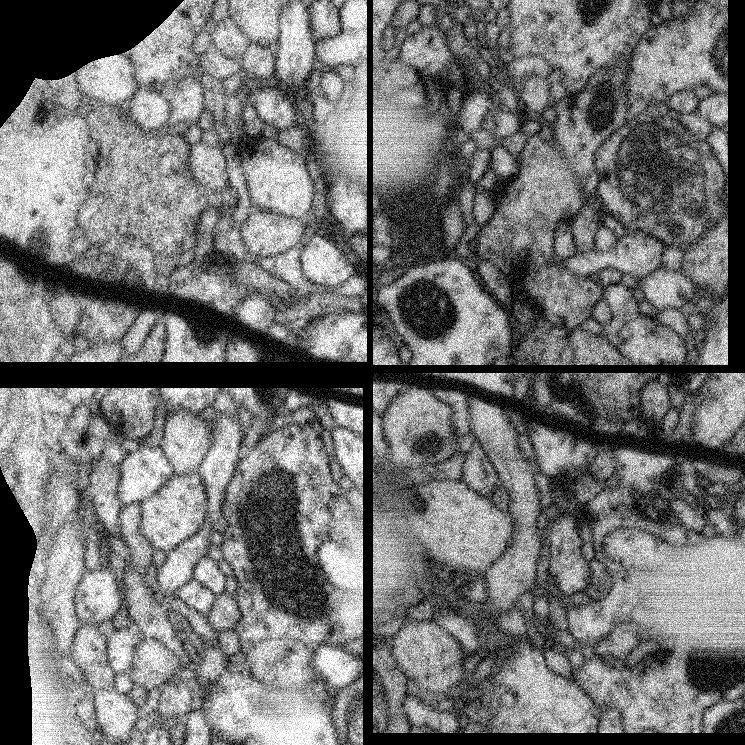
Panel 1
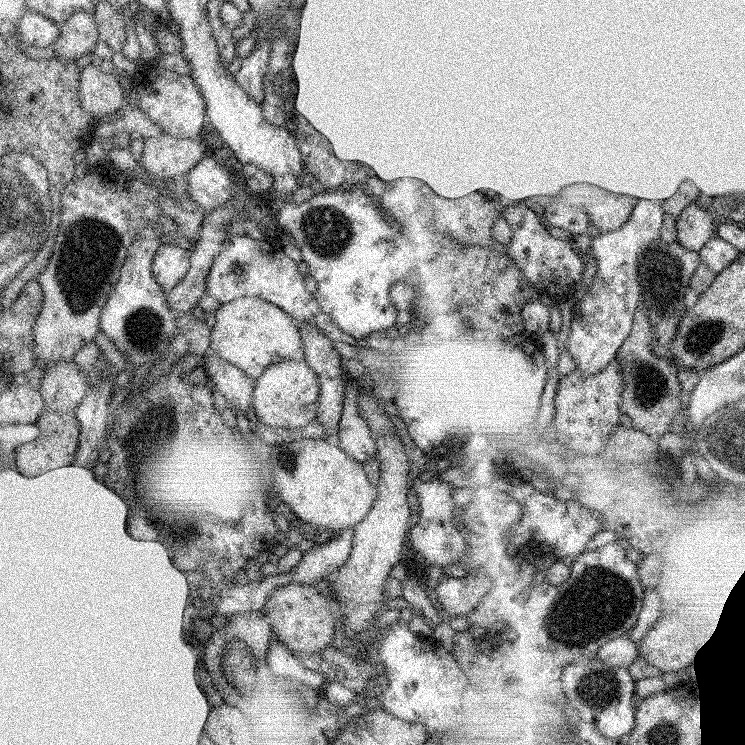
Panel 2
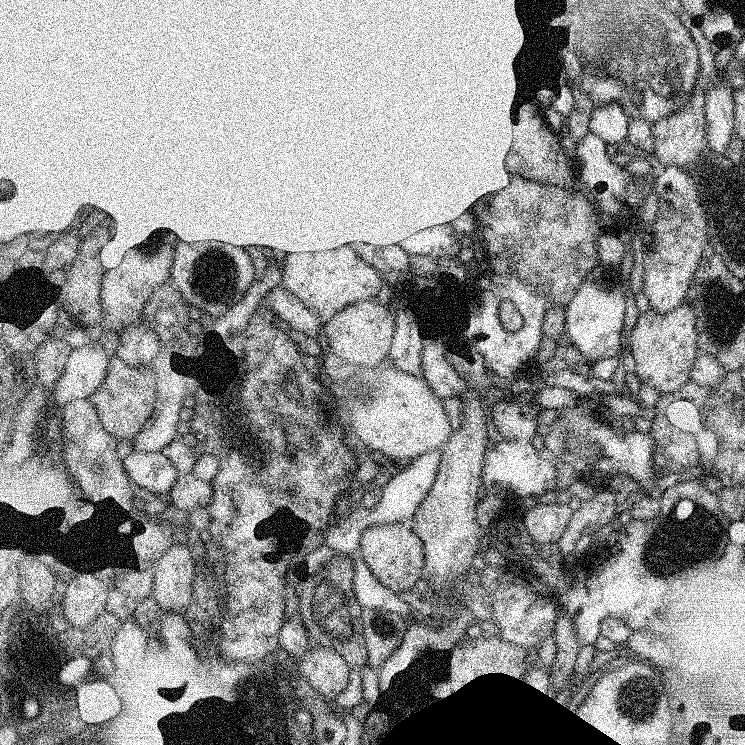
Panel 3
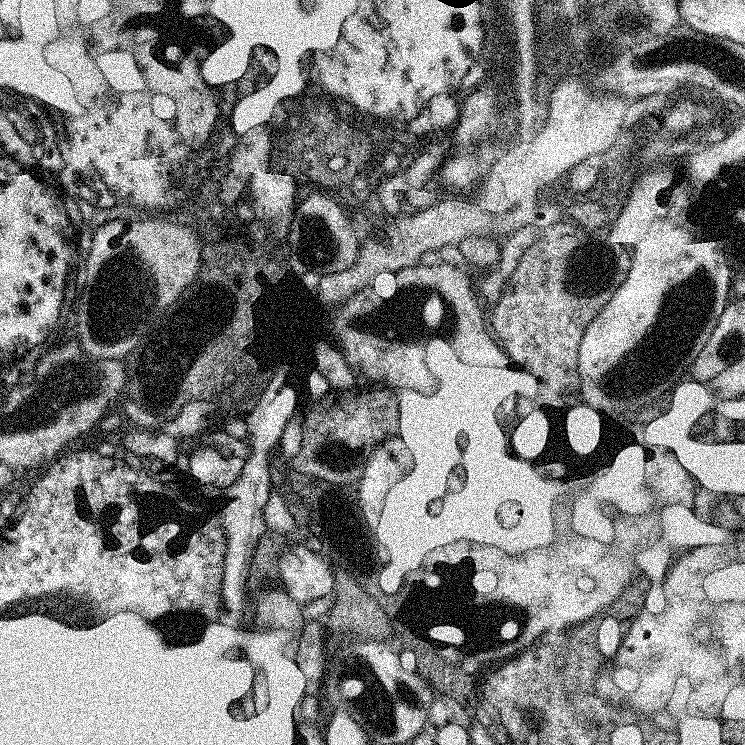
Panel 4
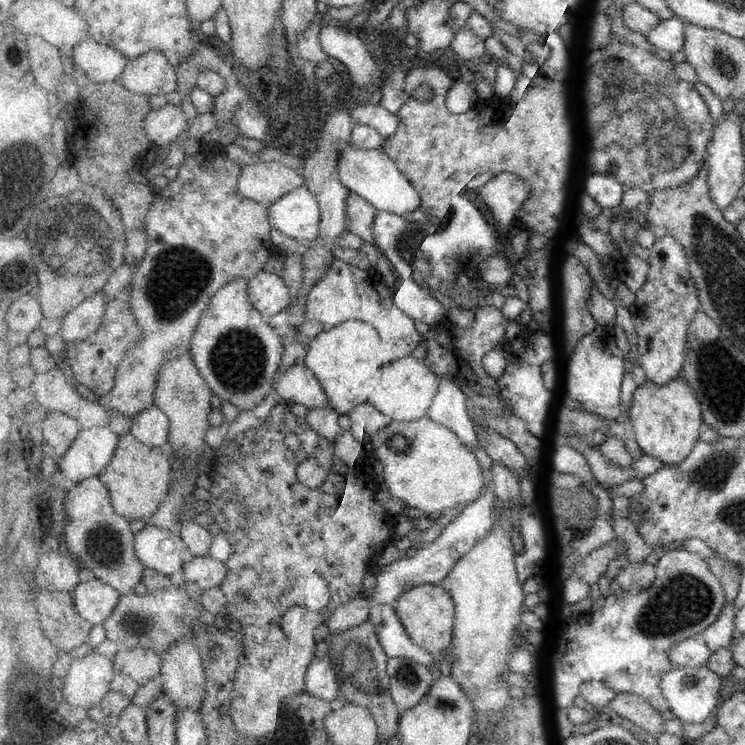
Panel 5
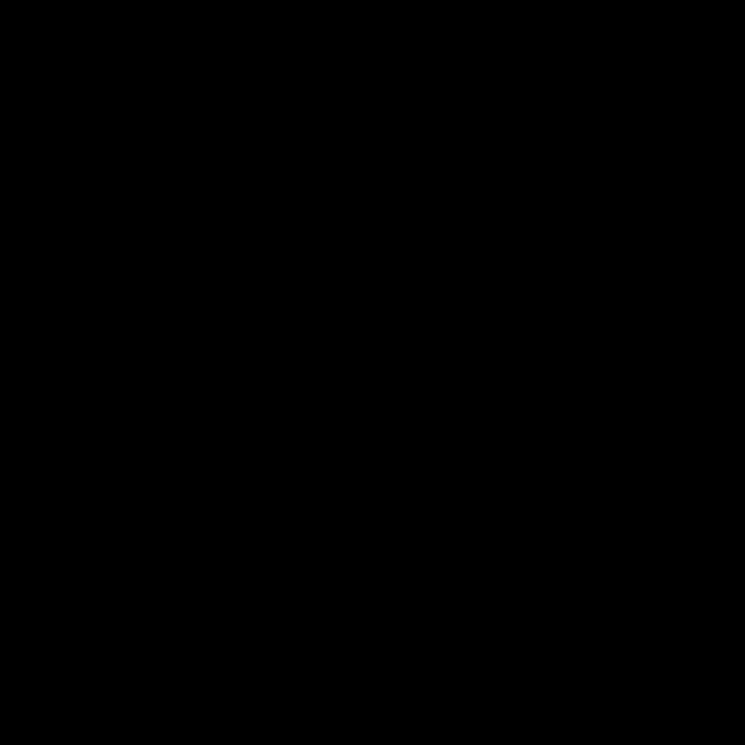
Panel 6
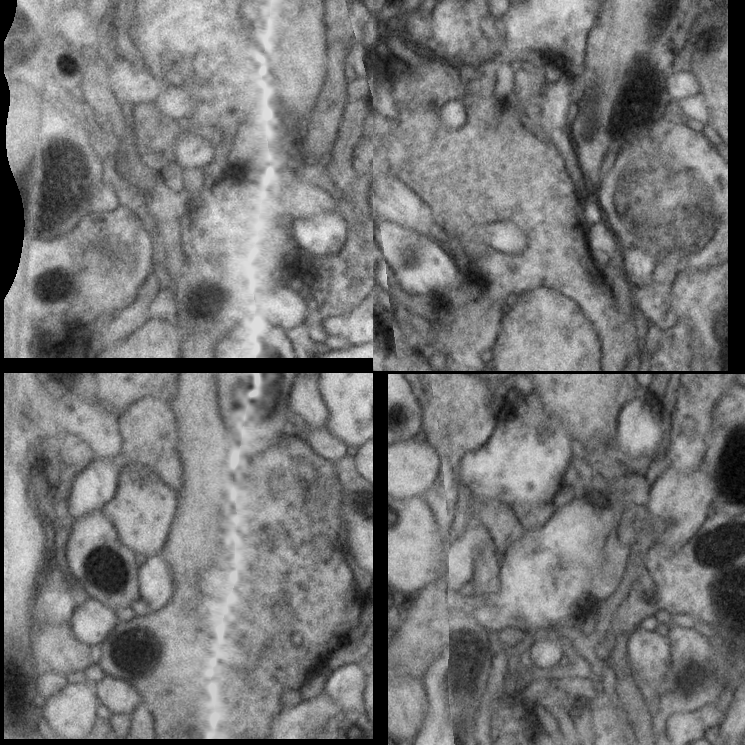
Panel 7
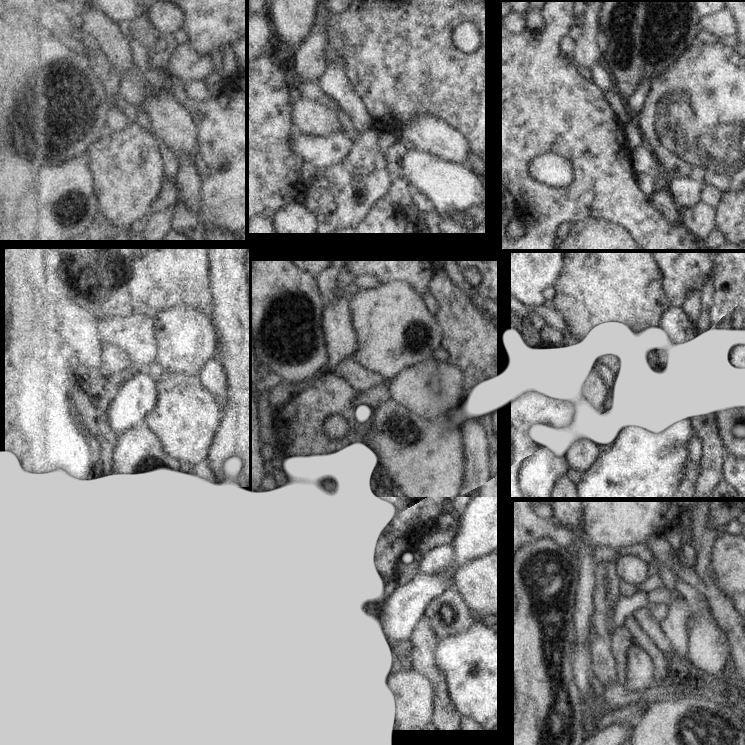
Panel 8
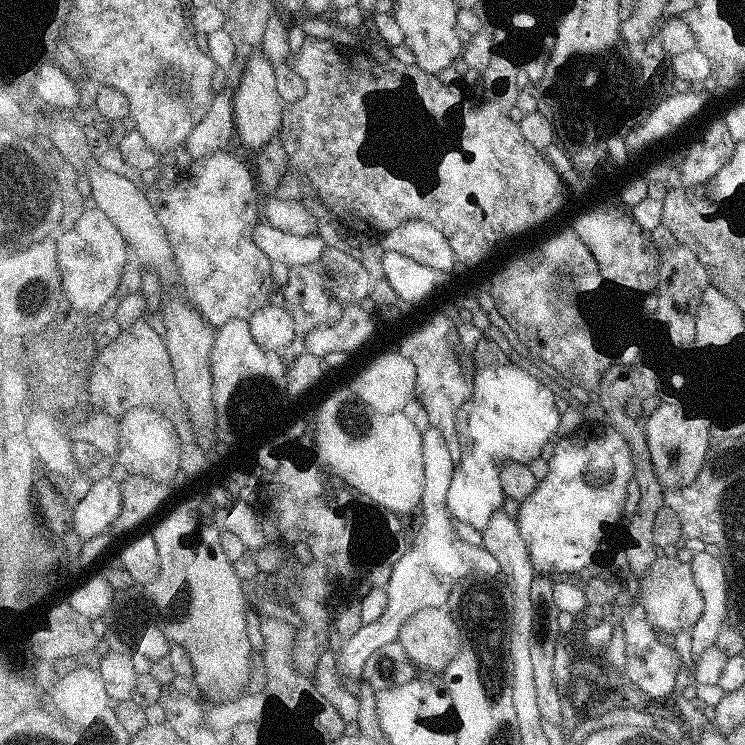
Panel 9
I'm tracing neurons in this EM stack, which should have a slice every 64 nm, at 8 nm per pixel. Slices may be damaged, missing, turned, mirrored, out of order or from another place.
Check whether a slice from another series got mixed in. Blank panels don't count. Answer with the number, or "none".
4

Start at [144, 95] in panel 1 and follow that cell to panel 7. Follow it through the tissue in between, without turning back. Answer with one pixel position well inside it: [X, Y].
[133, 85]

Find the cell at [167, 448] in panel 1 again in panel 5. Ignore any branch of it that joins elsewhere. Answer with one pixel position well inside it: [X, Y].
[153, 429]

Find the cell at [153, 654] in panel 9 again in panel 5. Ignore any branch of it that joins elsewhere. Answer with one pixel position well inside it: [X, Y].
[144, 665]

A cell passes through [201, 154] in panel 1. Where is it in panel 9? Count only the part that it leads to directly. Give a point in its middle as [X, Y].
[135, 151]

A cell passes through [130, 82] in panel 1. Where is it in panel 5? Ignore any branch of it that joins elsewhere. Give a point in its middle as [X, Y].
[61, 27]

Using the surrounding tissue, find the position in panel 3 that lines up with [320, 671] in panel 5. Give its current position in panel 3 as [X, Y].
[295, 621]

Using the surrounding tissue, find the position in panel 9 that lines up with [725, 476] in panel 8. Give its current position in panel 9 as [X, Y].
[662, 502]

